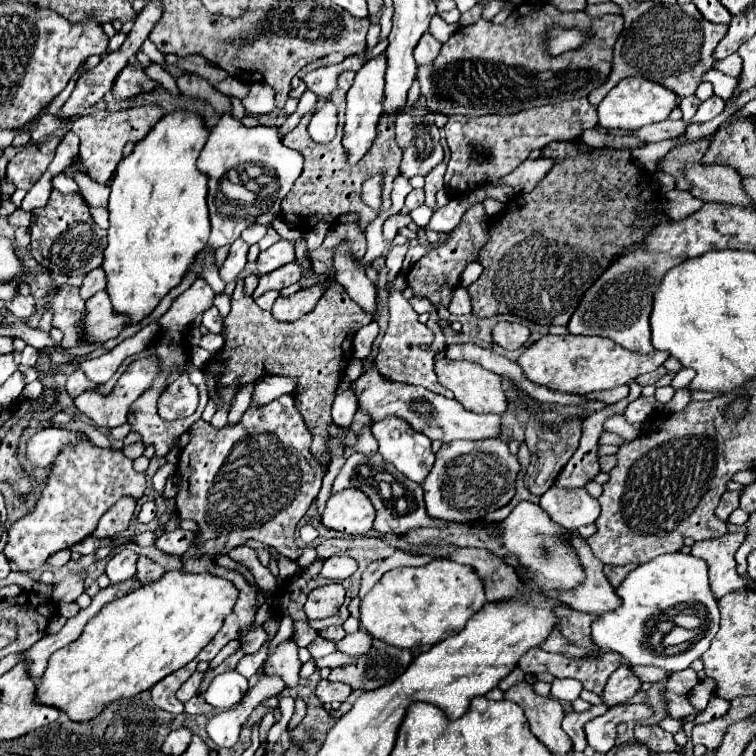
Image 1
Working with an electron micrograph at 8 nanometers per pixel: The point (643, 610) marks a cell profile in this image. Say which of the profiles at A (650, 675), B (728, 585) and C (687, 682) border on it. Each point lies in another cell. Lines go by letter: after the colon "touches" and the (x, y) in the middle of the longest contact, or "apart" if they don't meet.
A: touches (649, 664)
B: touches (707, 573)
C: touches (677, 671)

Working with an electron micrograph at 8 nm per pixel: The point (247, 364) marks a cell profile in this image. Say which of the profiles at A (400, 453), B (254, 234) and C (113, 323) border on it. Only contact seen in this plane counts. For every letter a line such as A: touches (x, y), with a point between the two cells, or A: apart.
A: apart
B: apart
C: apart

